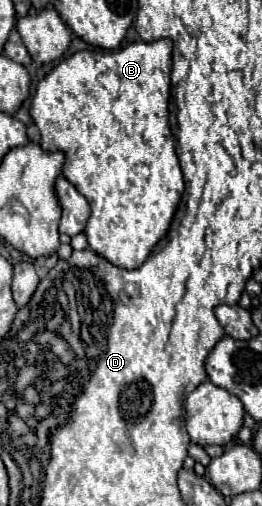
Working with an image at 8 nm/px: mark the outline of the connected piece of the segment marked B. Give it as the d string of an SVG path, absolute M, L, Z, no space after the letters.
M172 41L130 43L118 51L82 49L58 63L36 89L30 115L40 127L44 151L64 151L64 177L88 199L92 215L86 225L90 249L124 269L136 269L150 249L166 235L174 209L182 197L184 179L168 125L168 95L172 69Z

